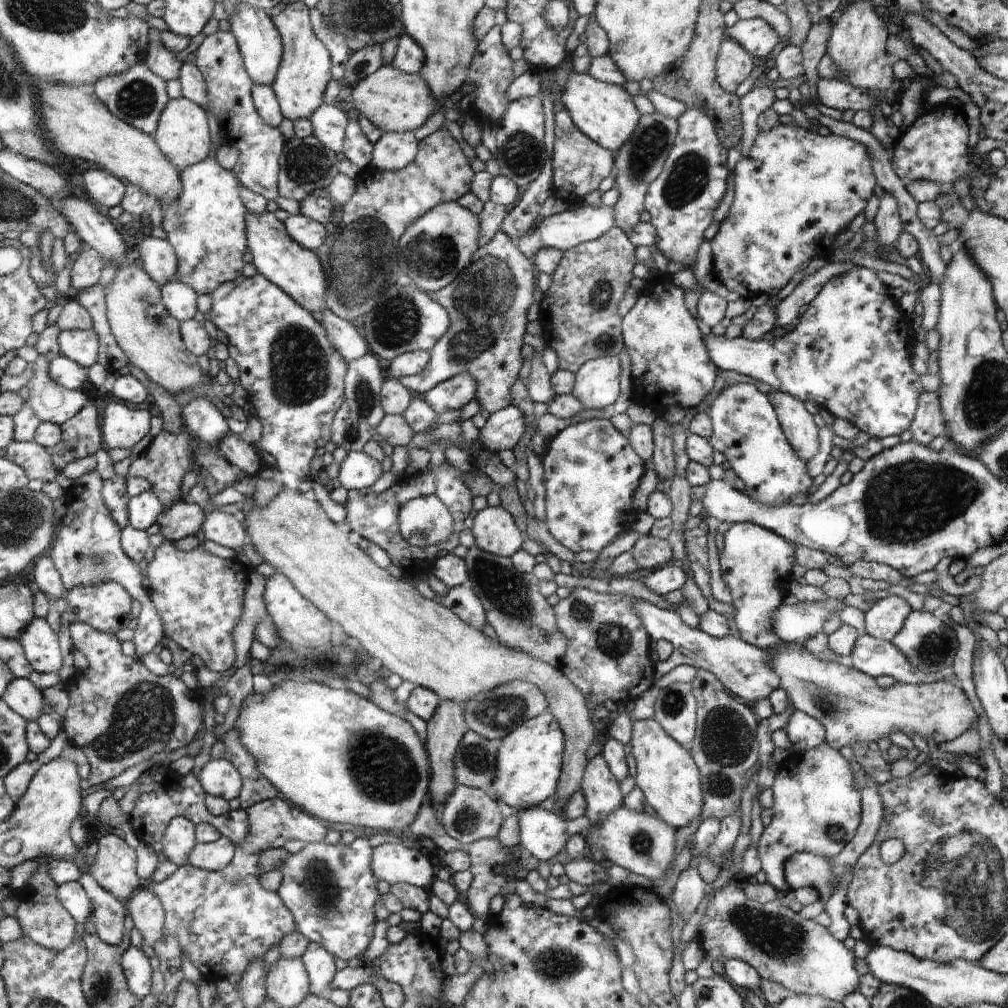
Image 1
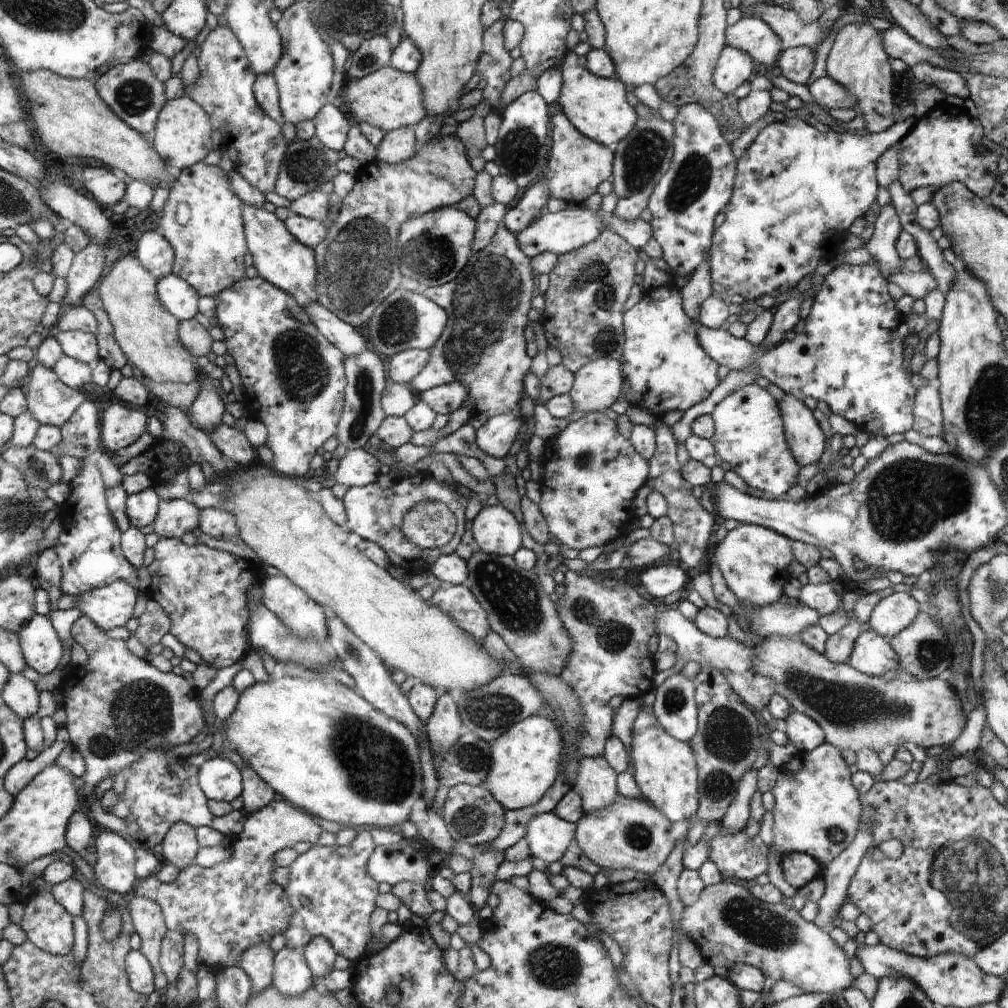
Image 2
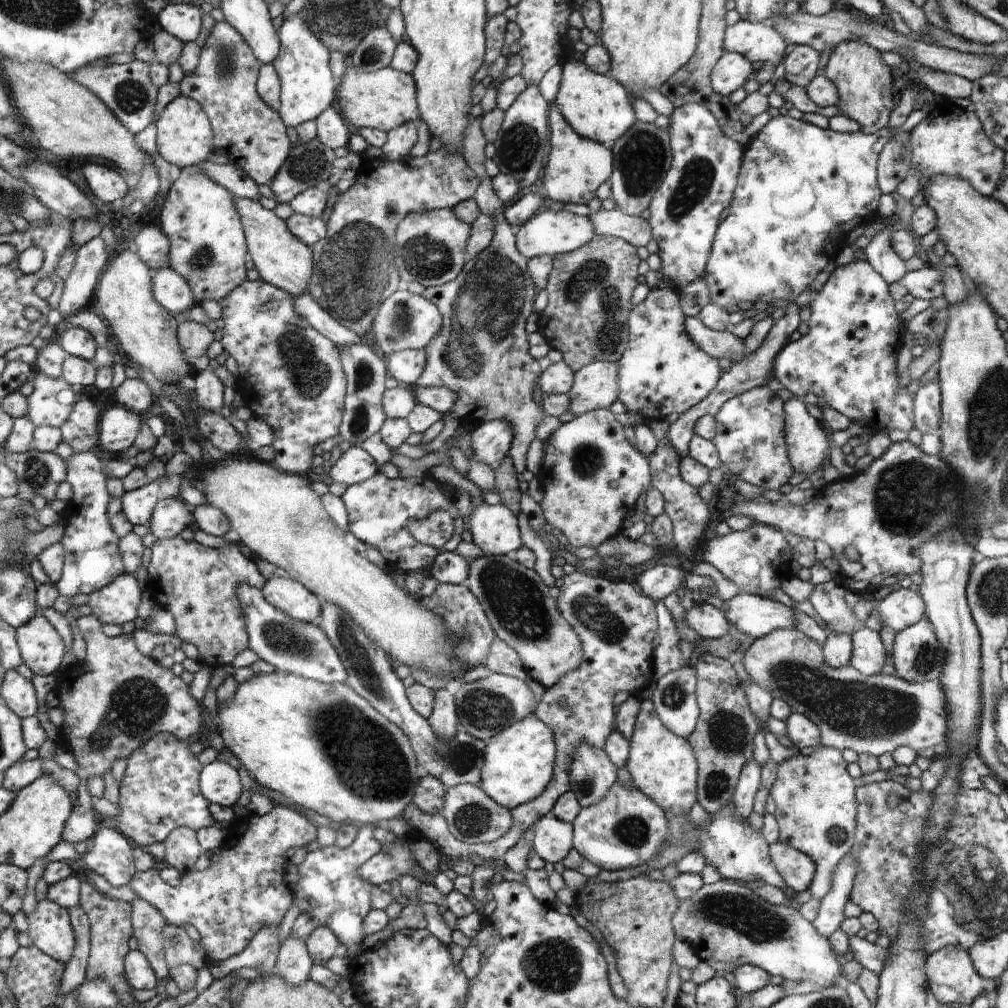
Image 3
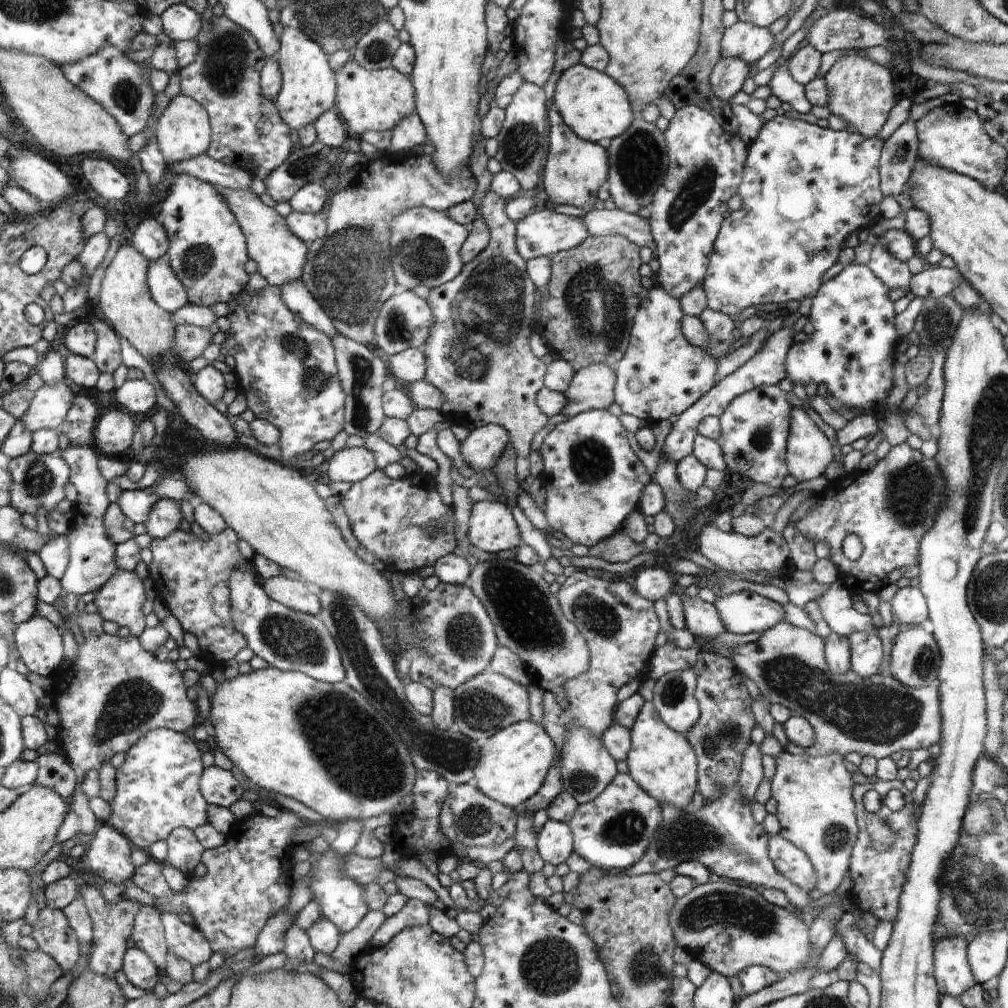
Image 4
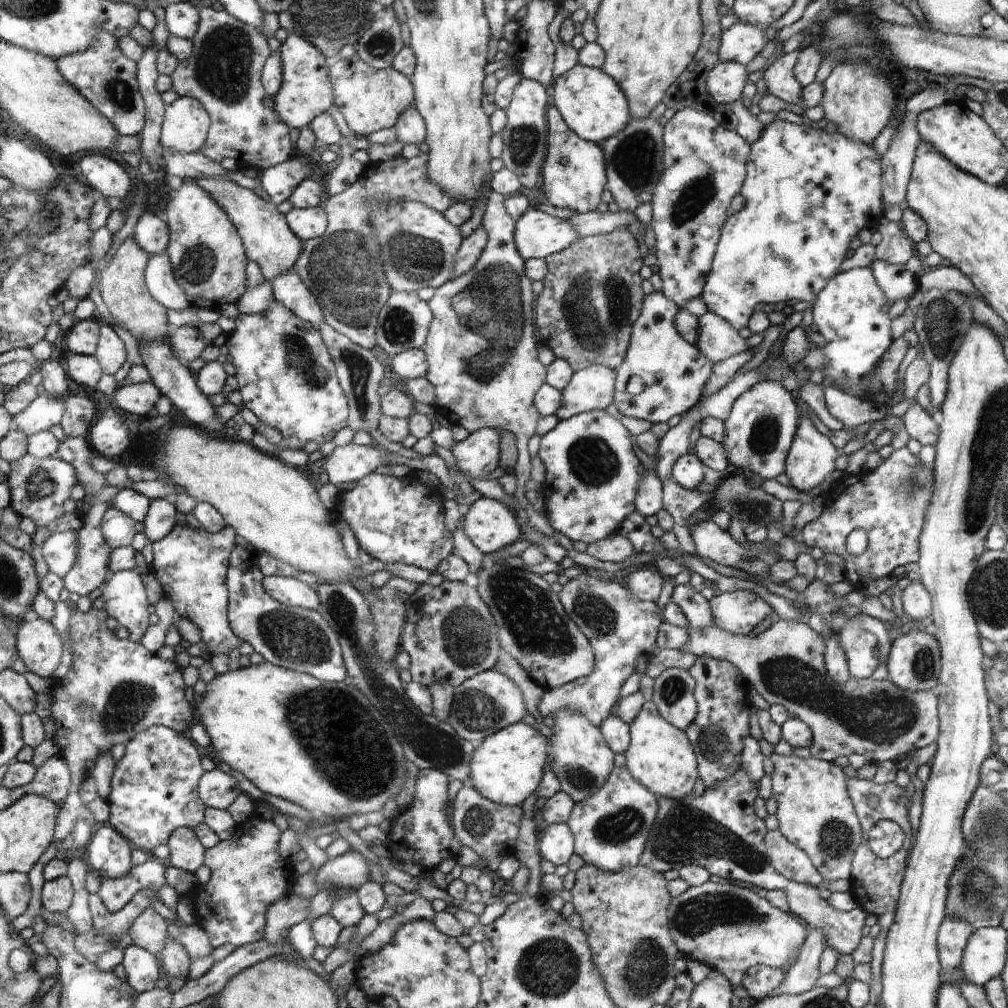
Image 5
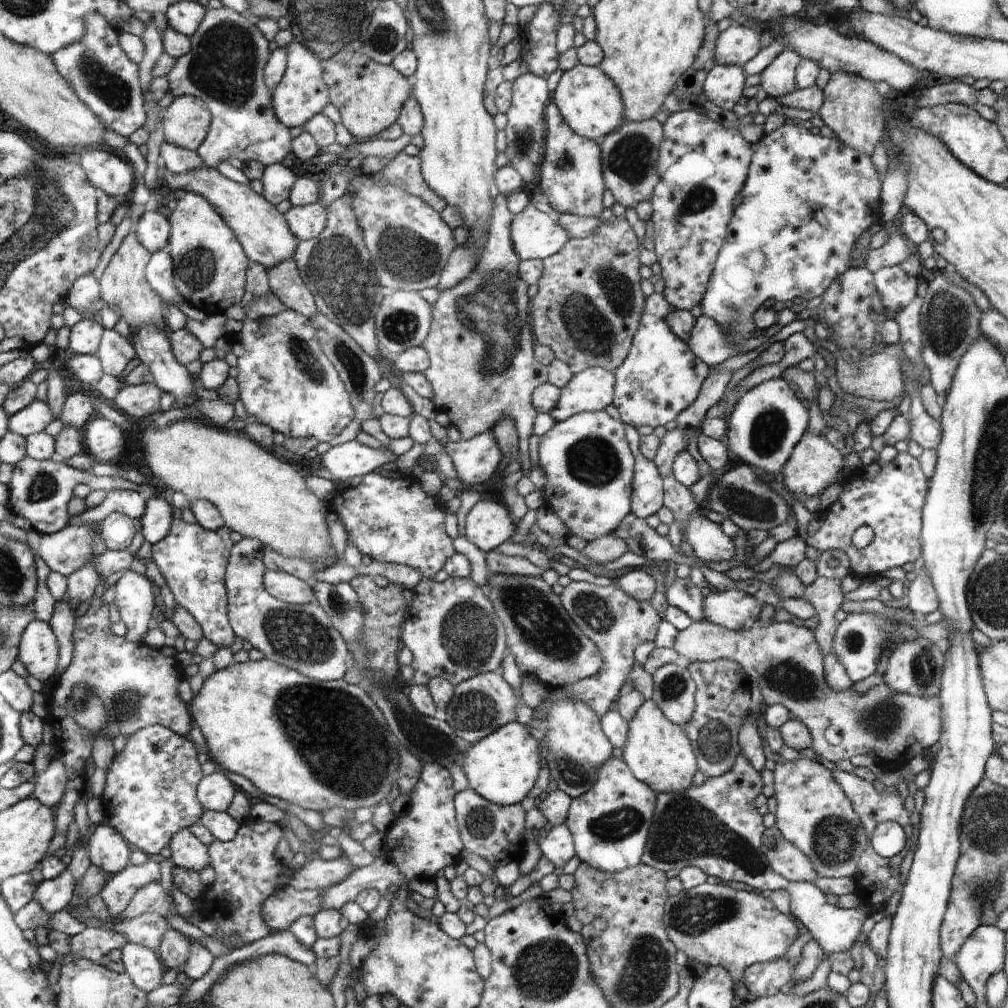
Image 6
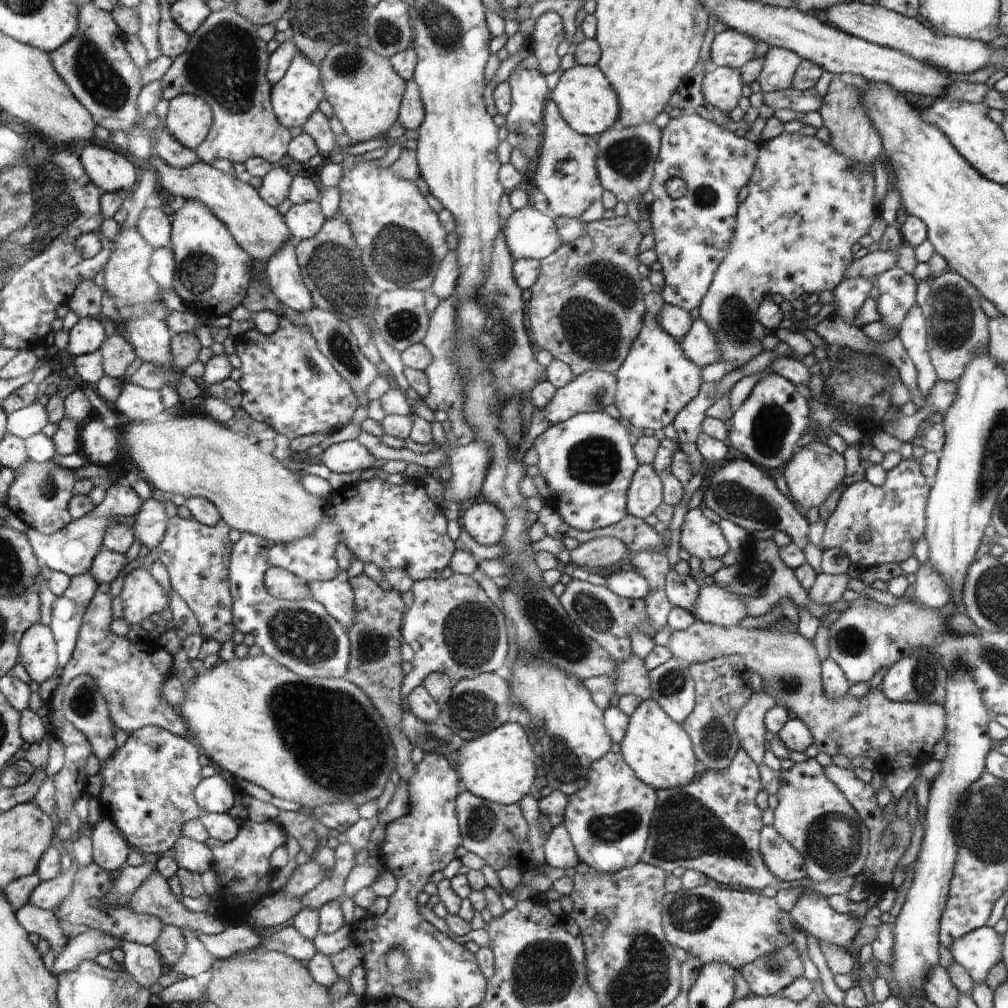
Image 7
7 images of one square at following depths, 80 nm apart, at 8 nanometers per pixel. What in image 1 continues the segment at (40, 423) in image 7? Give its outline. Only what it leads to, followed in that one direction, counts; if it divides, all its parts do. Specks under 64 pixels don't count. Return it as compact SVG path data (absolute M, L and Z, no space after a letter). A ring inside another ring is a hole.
M41 356L34 362L34 378L28 384L27 388L30 391L29 404L36 410L36 414L43 422L54 422L63 426L69 422L74 416L78 415L86 406L92 402L83 390L68 389L60 382L56 381L51 374L51 363Z

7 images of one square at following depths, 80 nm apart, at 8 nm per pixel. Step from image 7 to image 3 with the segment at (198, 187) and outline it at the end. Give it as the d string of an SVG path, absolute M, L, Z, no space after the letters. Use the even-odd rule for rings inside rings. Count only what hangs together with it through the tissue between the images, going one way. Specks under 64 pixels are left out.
M235 198L236 209L243 220L243 232L246 234L248 254L254 261L255 270L261 280L283 289L294 298L300 298L308 290L312 278L312 250L303 244L291 230L287 222L276 216L273 210L266 210L259 200Z

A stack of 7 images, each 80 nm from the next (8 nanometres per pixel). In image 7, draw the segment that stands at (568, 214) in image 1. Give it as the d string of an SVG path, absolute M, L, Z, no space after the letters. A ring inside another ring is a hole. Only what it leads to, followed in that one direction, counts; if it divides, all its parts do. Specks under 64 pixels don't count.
M529 205L514 210L514 214L504 224L502 235L514 260L541 261L562 245L555 221L546 212Z

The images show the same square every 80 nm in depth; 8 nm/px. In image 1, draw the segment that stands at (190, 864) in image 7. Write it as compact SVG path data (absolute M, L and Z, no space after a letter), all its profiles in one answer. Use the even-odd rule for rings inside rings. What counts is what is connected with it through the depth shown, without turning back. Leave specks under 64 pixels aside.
M176 816L164 832L162 854L177 868L185 866L196 842L195 825L184 816Z

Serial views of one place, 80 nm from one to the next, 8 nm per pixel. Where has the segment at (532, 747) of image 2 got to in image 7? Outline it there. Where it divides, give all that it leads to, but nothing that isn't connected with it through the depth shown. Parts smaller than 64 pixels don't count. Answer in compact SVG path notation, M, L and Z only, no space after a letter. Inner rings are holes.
M514 719L494 731L465 741L455 756L456 772L459 772L460 780L464 781L466 791L495 803L509 805L520 802L533 790L534 778L538 778L534 750L526 738L526 732Z

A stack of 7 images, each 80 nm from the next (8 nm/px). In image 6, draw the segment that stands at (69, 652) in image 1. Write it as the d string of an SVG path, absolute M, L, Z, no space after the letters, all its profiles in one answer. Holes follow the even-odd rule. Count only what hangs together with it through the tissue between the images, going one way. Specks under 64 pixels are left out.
M129 570L115 586L116 599L113 604L120 607L123 622L127 626L125 639L132 643L142 643L158 600L154 583L145 574Z

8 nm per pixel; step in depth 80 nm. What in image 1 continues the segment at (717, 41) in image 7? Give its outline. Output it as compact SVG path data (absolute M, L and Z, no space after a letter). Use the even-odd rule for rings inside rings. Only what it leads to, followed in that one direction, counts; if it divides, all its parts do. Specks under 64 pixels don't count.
M762 18L739 19L734 26L728 28L728 36L756 58L770 56L778 44L774 28Z

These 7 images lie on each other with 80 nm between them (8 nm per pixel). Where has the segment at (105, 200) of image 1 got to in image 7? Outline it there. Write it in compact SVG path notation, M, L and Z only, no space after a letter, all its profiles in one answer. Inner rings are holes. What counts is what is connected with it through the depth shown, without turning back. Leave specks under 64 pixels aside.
M89 145L81 156L90 176L104 192L124 194L136 189L135 163L127 153L120 154L99 145Z

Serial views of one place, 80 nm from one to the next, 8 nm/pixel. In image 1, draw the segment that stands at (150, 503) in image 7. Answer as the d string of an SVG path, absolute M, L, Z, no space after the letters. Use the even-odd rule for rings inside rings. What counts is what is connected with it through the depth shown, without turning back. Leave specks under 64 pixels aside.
M179 500L170 508L163 508L157 523L164 538L173 542L188 536L196 536L198 531L202 530L204 520L206 520L204 510L196 504Z

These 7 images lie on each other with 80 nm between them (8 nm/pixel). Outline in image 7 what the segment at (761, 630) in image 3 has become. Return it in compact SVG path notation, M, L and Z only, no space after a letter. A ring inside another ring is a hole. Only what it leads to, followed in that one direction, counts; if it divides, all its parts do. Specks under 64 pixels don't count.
M715 582L704 584L699 588L698 594L692 609L694 618L698 621L733 627L747 617L744 597L727 591Z

